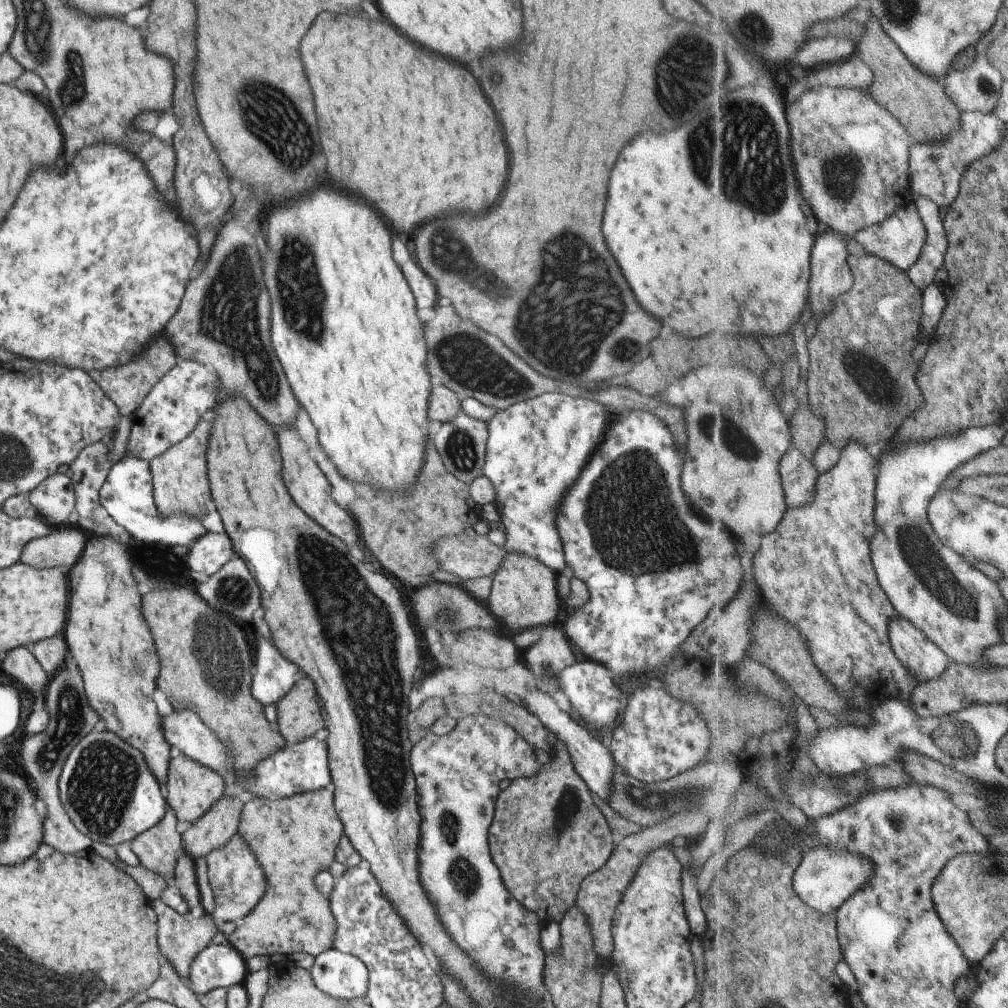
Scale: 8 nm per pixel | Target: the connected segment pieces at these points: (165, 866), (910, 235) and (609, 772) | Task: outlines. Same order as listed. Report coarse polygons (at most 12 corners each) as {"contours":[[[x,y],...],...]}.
{"contours":[[[169,808],[129,844],[140,865],[174,884],[182,850]],[[918,206],[854,238],[868,254],[910,271],[929,228]],[[535,684],[524,707],[566,742],[592,794],[608,804],[615,773],[608,747]]]}

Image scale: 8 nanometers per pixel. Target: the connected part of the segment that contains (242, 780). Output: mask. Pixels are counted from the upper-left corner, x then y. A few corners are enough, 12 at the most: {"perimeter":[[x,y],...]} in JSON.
{"perimeter":[[327,742],[286,743],[230,786],[268,800],[332,787]]}

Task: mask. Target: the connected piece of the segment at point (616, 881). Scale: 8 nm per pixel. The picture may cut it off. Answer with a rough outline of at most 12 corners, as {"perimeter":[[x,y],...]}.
{"perimeter":[[697,814],[670,816],[618,839],[606,864],[577,892],[594,952],[609,961],[612,917],[642,860],[692,825]]}

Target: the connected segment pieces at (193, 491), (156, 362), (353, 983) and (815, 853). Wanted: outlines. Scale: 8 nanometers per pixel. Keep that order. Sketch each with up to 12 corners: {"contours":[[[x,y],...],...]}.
{"contours":[[[202,418],[150,461],[156,510],[205,518],[212,498]],[[162,335],[132,362],[90,370],[122,417],[178,364]],[[330,949],[315,956],[314,984],[332,998],[366,997],[368,969]],[[810,850],[795,890],[821,913],[838,913],[870,884],[870,858]]]}

